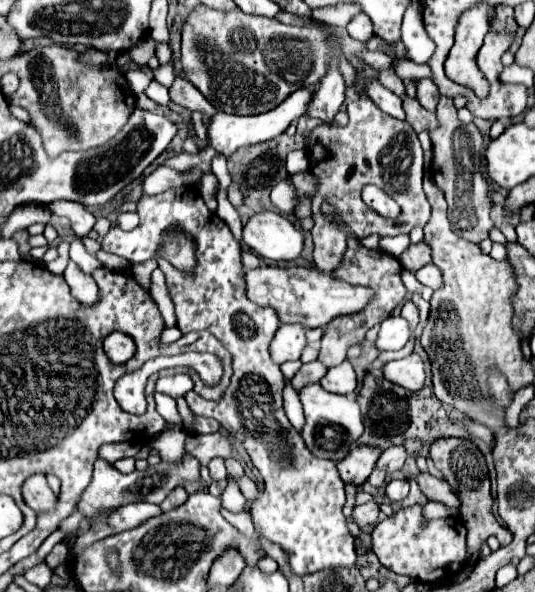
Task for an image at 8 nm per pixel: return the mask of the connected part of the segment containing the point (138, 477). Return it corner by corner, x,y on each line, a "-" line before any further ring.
185,454
183,460
177,462
177,464
159,462
157,466
149,466
143,472
133,470
131,474
121,474
119,470
113,468
113,464
107,464
103,460
97,460
95,462
93,480
87,486
87,490
83,492
77,510
81,510
87,520
93,520
101,512
109,512
109,510
115,510
115,508
125,506
125,504
131,504
131,502
153,502
153,504
161,504
163,502
163,496
167,496
173,488
183,486
187,480
189,482
197,482
199,480
199,470
201,470
201,464
191,454

